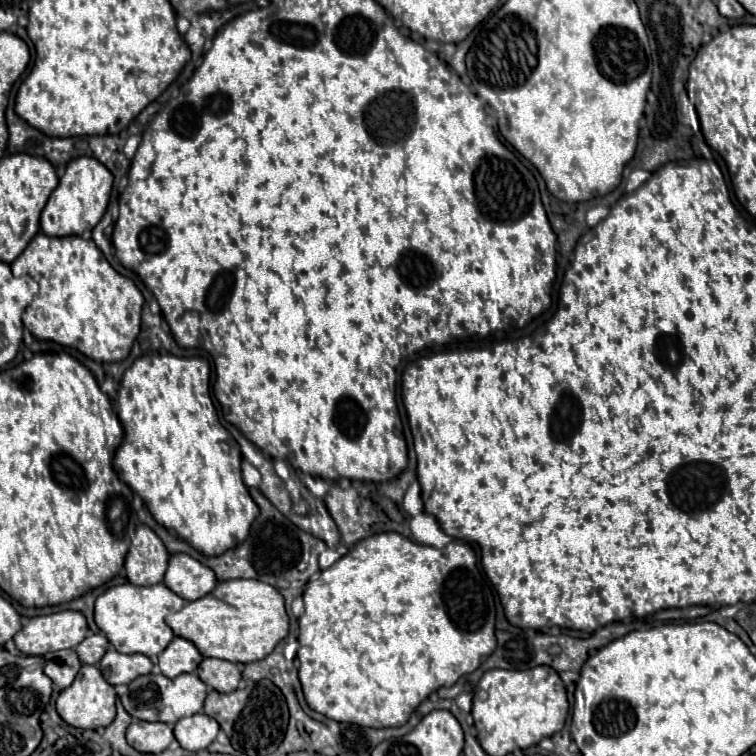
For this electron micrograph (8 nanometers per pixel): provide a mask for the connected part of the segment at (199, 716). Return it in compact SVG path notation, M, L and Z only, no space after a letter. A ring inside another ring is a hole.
M195 713L191 717L179 719L173 731L175 731L175 739L183 749L201 751L207 749L217 737L219 723L205 713Z

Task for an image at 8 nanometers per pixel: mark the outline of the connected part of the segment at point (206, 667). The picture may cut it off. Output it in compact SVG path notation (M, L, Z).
M203 659L199 665L199 679L219 693L231 693L241 681L241 671L231 661Z

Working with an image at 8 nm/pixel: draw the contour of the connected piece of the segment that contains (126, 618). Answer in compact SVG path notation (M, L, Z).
M123 583L123 585L109 587L105 593L97 597L95 623L119 653L141 653L153 657L159 655L173 639L173 629L165 623L165 617L169 613L179 611L183 605L185 601L163 583L149 585L149 587Z

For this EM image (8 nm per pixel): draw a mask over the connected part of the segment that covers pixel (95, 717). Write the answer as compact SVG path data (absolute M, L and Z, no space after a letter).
M83 665L79 677L75 677L75 681L67 689L63 689L61 695L57 697L57 713L71 727L79 727L79 729L107 727L115 719L115 701L117 701L117 693L113 685L109 685L103 679L101 669L97 665Z

